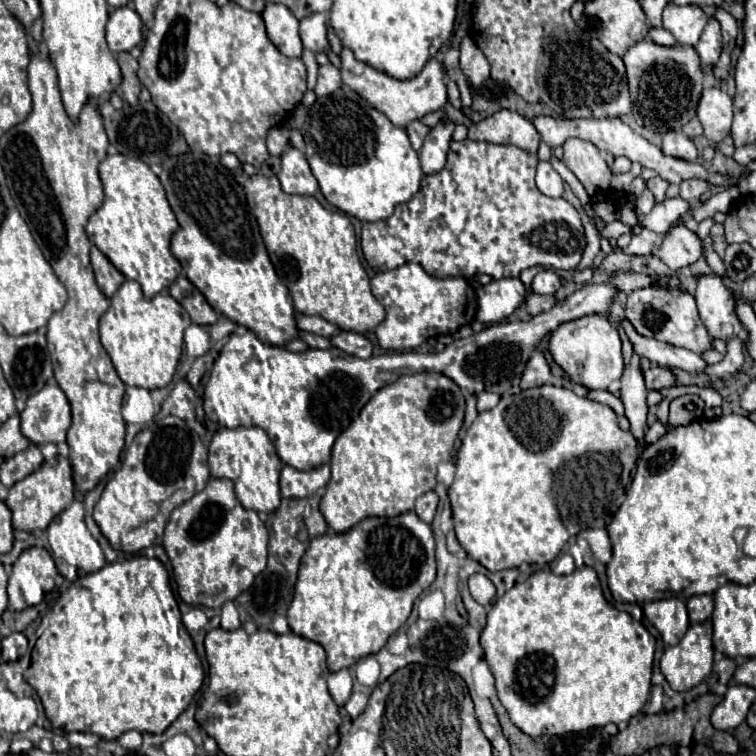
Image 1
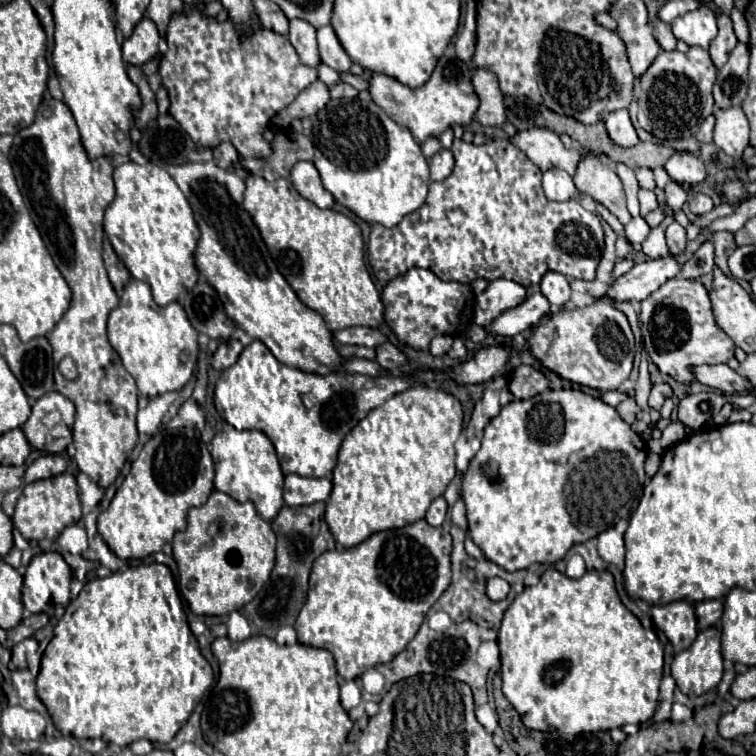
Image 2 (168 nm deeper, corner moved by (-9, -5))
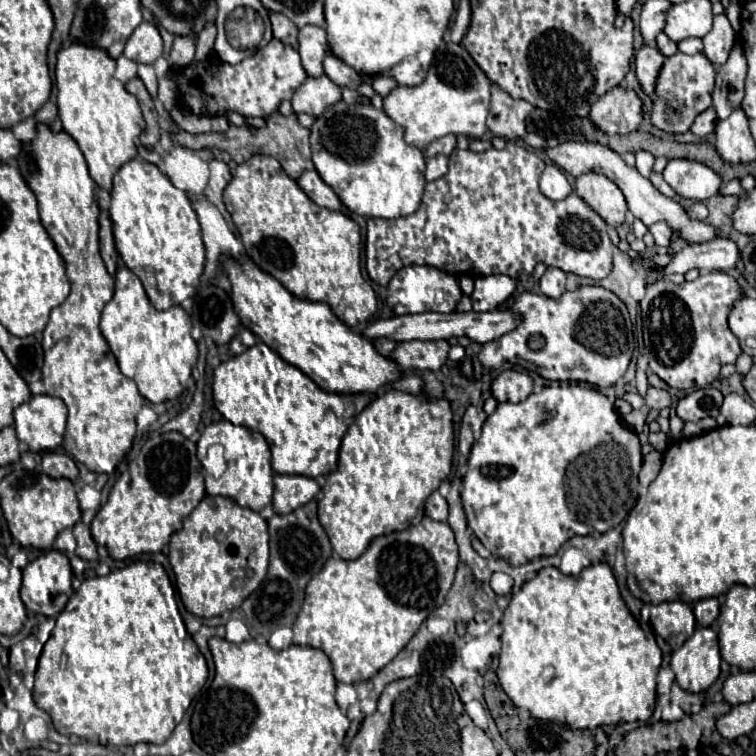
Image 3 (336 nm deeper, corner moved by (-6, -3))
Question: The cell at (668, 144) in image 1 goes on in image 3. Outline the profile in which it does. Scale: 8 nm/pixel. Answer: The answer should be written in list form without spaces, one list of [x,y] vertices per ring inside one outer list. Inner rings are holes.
[[[671,160],[663,176],[677,194],[699,202],[715,196],[721,188],[721,178],[709,166],[695,160]]]

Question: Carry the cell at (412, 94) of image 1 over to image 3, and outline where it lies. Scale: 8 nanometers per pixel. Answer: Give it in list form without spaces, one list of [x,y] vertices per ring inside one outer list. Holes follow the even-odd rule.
[[[455,42],[441,44],[435,52],[427,78],[413,88],[397,86],[385,96],[385,112],[391,120],[403,126],[405,142],[425,150],[433,140],[447,134],[463,134],[469,138],[481,138],[487,132],[485,118],[491,102],[491,80],[475,64],[469,52]]]

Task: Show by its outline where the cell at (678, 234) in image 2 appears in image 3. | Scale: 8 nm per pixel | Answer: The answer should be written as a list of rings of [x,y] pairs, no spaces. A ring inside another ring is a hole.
[[[657,222],[657,224],[653,224],[653,226],[649,226],[649,232],[651,232],[651,236],[655,238],[655,244],[657,246],[669,246],[669,238],[671,238],[671,228],[665,224],[665,222]]]

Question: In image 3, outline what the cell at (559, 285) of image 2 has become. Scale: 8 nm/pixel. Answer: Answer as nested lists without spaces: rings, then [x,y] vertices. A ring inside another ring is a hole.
[[[547,268],[539,280],[539,288],[545,296],[557,298],[565,292],[565,272],[561,268]]]

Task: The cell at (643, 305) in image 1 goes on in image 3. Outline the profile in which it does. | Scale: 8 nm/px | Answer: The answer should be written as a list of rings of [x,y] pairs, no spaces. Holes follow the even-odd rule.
[[[707,272],[683,284],[673,284],[669,278],[659,278],[649,284],[641,300],[649,368],[677,390],[697,390],[713,384],[721,366],[735,364],[741,354],[739,338],[727,324],[733,304],[741,298],[745,298],[743,288],[725,272]]]

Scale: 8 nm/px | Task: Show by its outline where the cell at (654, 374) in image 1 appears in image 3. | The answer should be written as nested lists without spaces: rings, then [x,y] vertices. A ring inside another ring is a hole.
[[[649,388],[647,396],[645,396],[645,402],[647,402],[649,408],[661,412],[663,408],[671,406],[671,396],[665,390],[661,390],[661,388]]]

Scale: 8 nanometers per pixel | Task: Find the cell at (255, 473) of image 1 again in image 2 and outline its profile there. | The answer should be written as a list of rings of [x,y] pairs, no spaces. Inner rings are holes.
[[[226,430],[214,436],[212,440],[212,458],[216,468],[214,488],[220,492],[230,494],[238,502],[252,500],[258,508],[258,512],[272,520],[284,506],[282,500],[282,488],[284,488],[284,474],[276,456],[276,450],[270,442],[270,438],[260,430]]]

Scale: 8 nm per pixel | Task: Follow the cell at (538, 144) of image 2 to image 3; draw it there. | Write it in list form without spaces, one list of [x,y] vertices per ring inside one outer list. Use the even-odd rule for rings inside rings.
[[[565,142],[555,148],[545,148],[545,152],[559,168],[563,168],[567,174],[571,174],[575,178],[581,174],[587,174],[587,172],[597,172],[597,174],[603,174],[609,180],[613,180],[621,188],[621,192],[625,194],[627,206],[633,212],[633,216],[639,218],[645,226],[651,226],[655,222],[667,222],[669,228],[673,232],[679,232],[679,236],[687,244],[703,244],[703,242],[711,242],[711,240],[719,238],[719,230],[715,226],[711,226],[707,222],[691,220],[677,200],[671,200],[671,198],[663,196],[661,192],[657,192],[657,188],[653,188],[649,178],[641,176],[637,172],[637,168],[629,168],[623,162],[623,158],[619,154],[615,154],[611,148],[605,148],[601,144],[589,144],[589,142]]]

